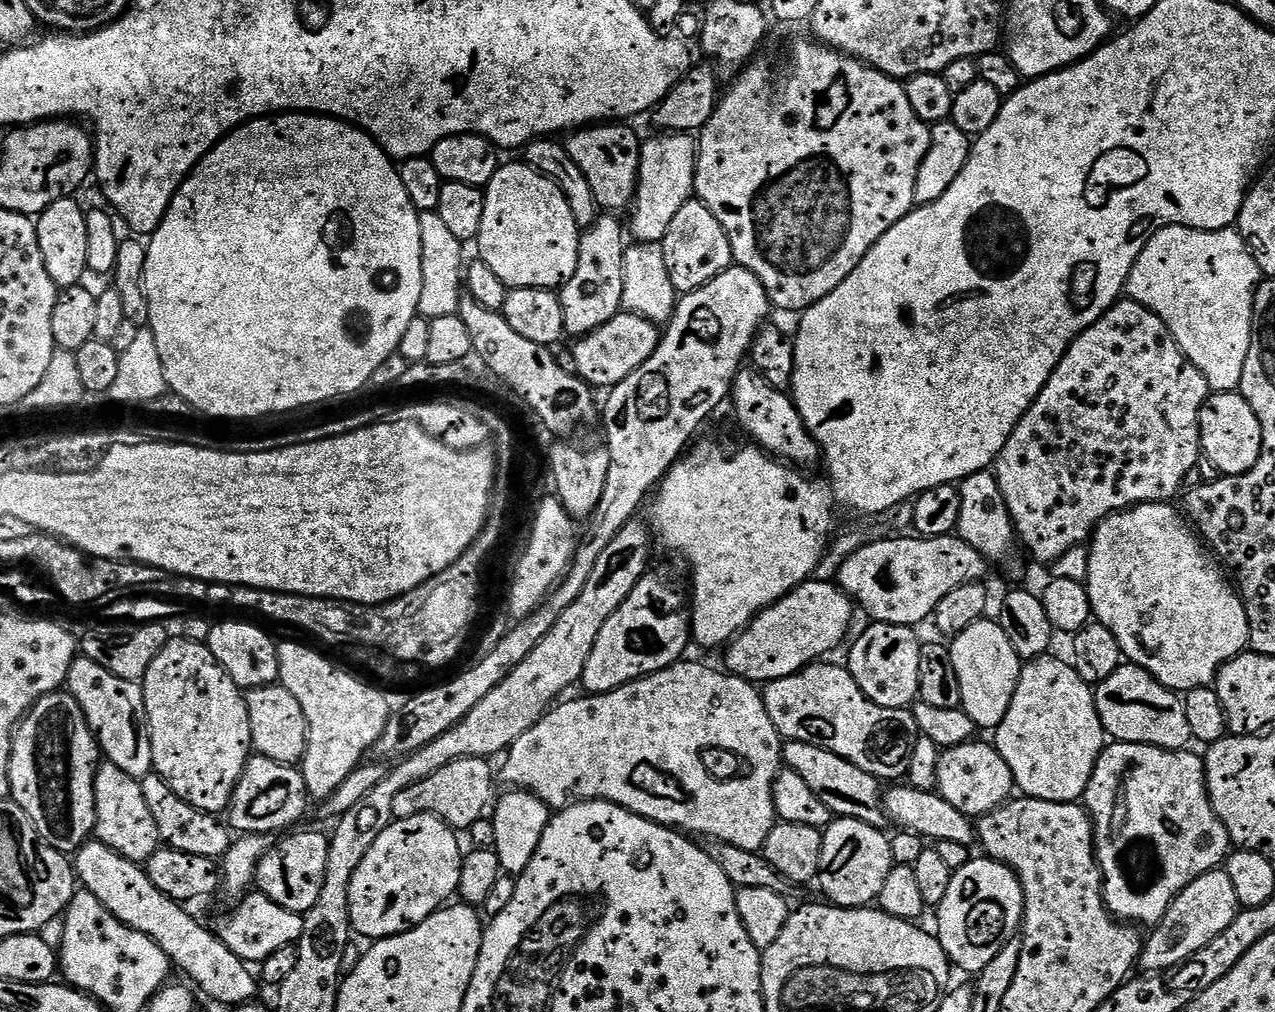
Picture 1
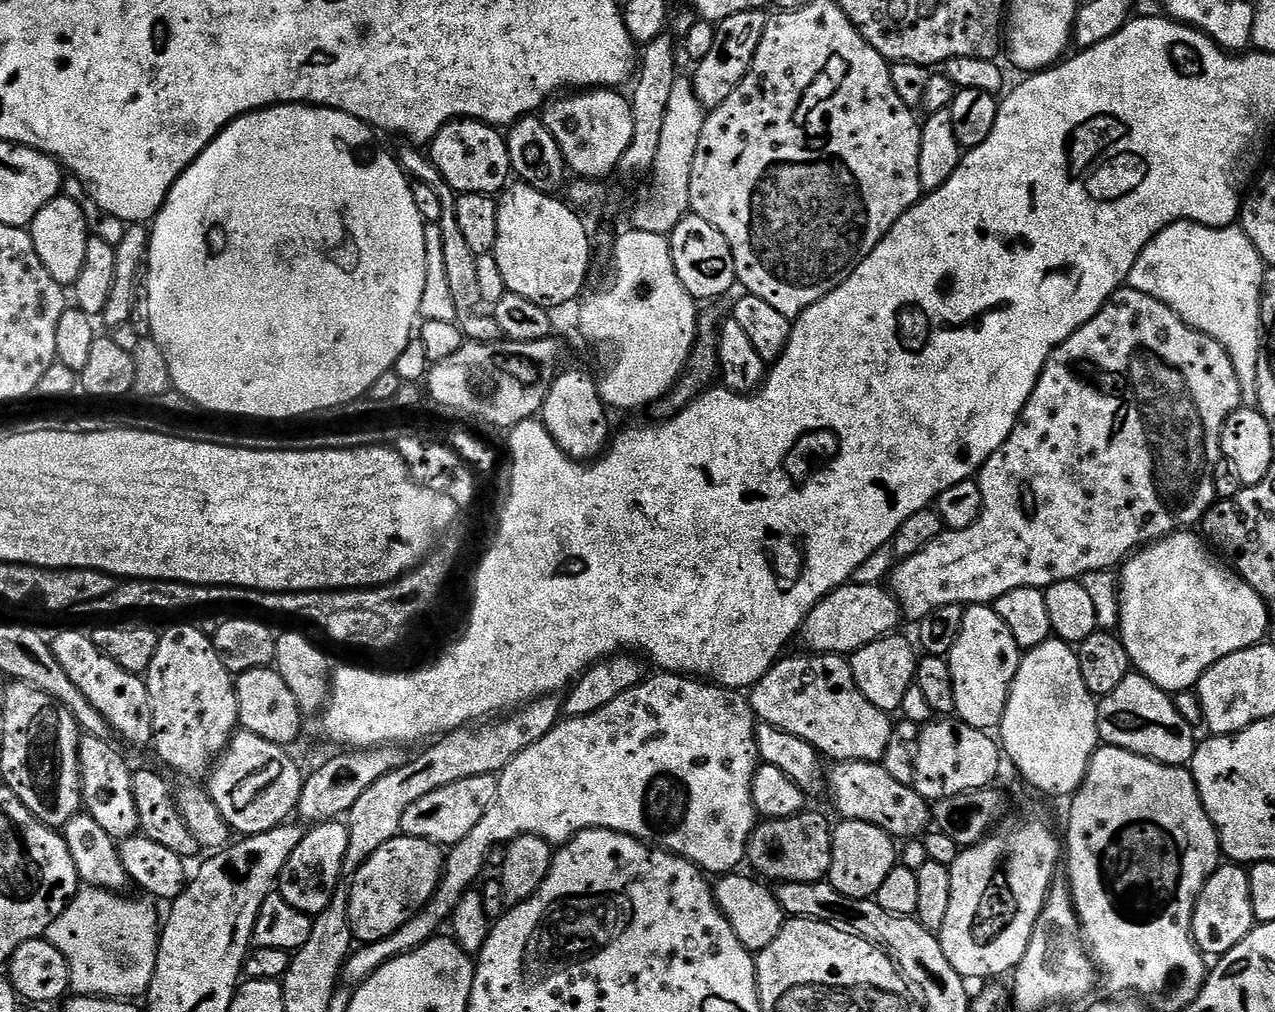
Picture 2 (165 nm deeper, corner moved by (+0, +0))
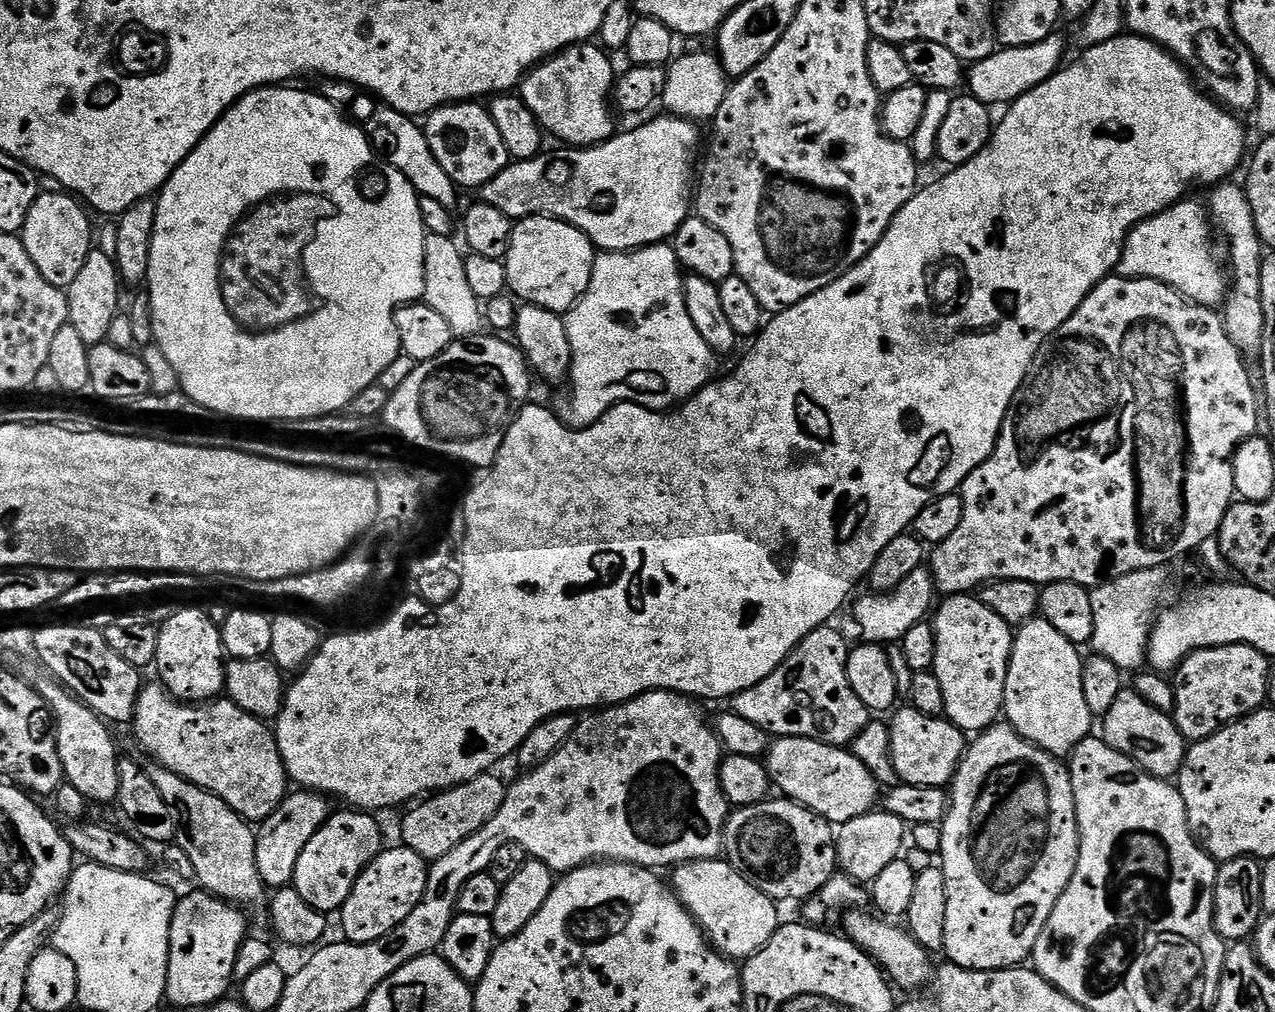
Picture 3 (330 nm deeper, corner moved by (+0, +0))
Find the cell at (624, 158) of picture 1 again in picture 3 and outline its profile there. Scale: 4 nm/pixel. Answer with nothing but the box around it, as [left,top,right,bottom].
[518,42,618,148]

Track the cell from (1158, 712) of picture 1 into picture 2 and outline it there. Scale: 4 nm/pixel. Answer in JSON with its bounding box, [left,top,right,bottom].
[1096,674,1198,768]

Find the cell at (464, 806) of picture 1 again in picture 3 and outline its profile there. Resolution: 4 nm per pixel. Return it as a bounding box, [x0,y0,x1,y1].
[400,774,507,862]

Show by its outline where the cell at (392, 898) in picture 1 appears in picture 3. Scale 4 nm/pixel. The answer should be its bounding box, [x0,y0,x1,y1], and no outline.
[338,846,429,944]

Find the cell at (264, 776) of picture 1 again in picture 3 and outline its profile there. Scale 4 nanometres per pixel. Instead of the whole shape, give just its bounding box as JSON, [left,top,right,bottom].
[130,683,290,822]

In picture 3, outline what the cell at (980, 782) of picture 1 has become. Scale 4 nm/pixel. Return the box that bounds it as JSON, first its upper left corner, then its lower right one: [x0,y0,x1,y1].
[890,706,966,788]

